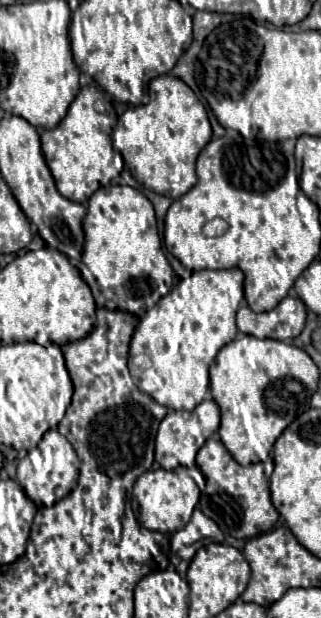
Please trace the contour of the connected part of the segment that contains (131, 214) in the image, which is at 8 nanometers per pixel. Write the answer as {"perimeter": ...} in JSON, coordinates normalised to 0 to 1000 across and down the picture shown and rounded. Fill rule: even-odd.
{"perimeter":[[[327,301],[308,304],[271,327],[271,346],[259,353],[265,398],[252,414],[252,445],[283,468],[305,498],[396,502],[445,511],[470,495],[508,482],[539,463],[539,437],[502,405],[502,385],[489,379],[489,359],[470,327],[408,301]]]}

